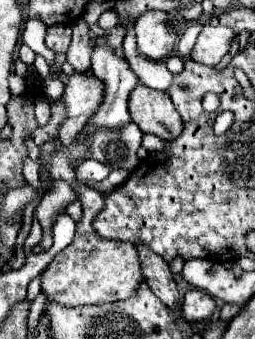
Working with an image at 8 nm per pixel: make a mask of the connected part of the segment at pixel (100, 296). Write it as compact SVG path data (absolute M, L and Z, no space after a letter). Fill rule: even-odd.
M88 188L86 192L82 192L80 202L82 202L84 218L76 224L74 242L66 246L60 254L56 254L50 266L42 272L40 286L46 296L46 302L56 302L64 306L82 306L82 304L102 304L102 302L124 300L126 296L132 296L138 284L144 280L140 272L136 248L132 242L106 240L96 234L92 222L96 214L104 208L102 194Z

